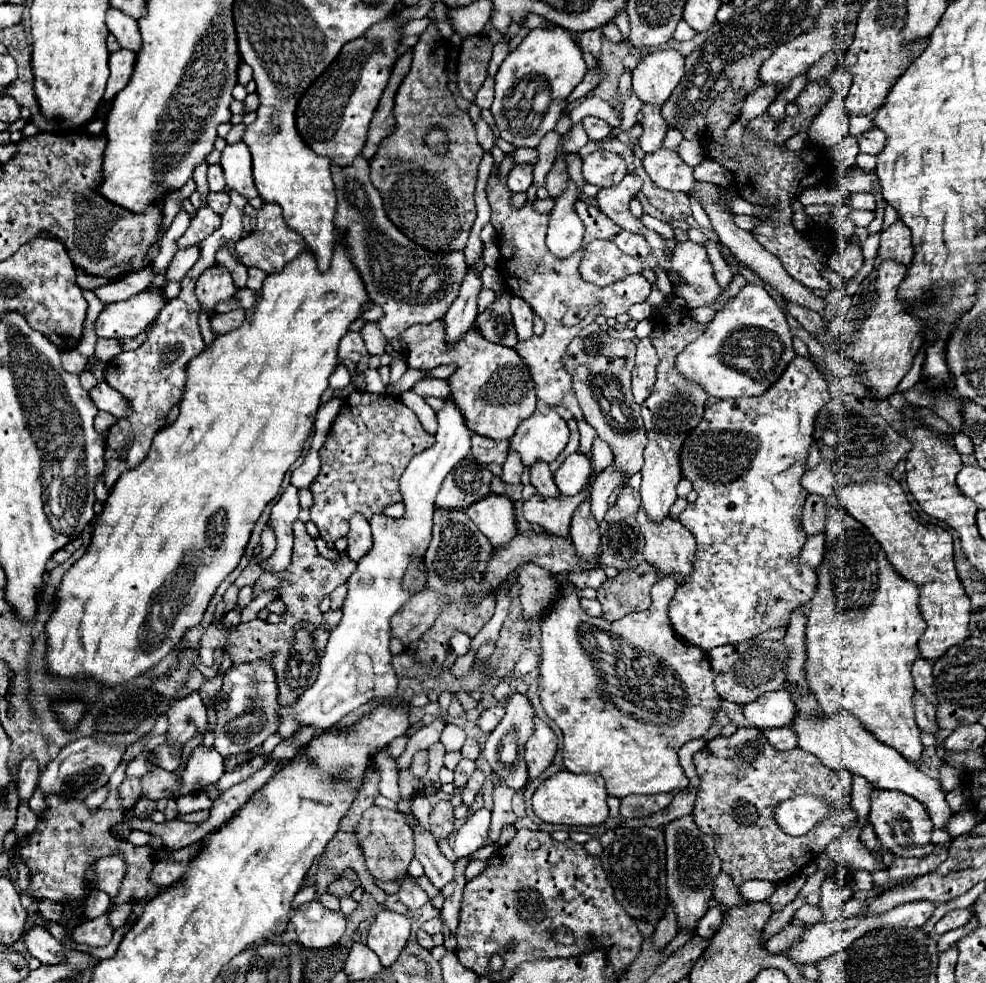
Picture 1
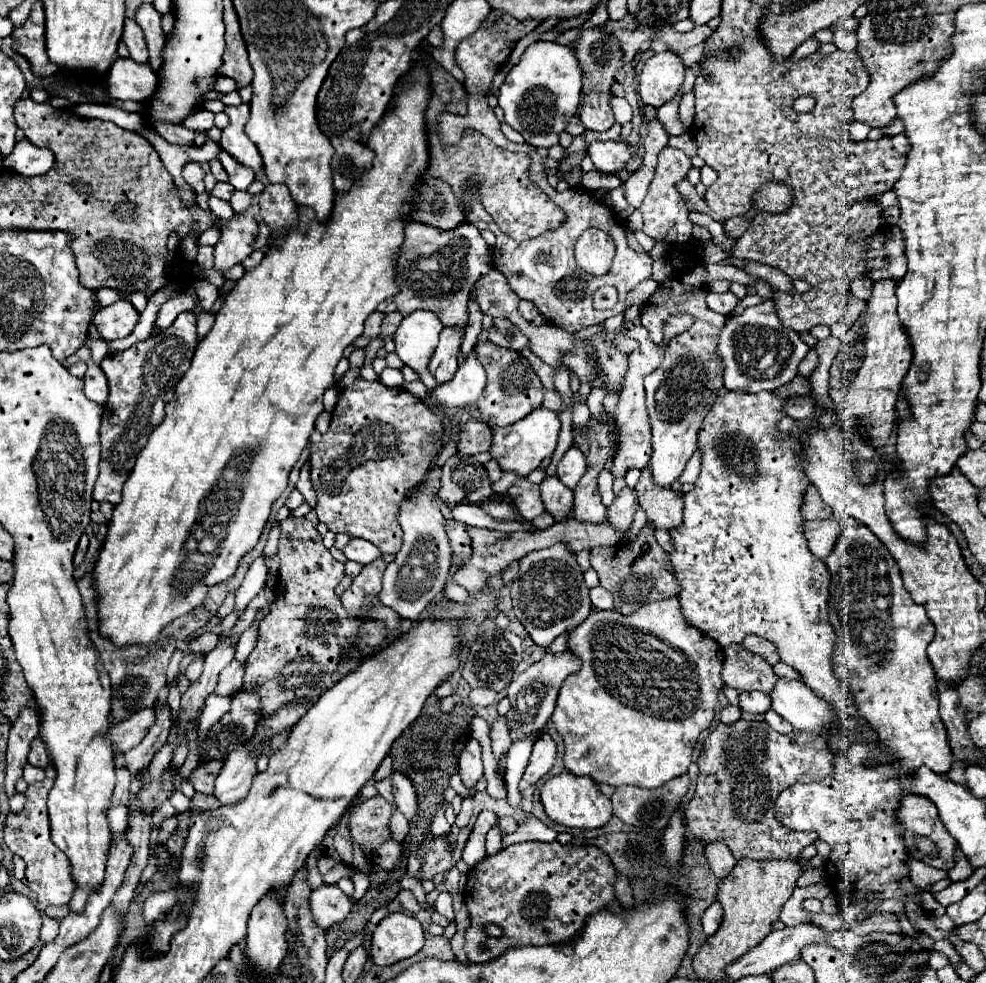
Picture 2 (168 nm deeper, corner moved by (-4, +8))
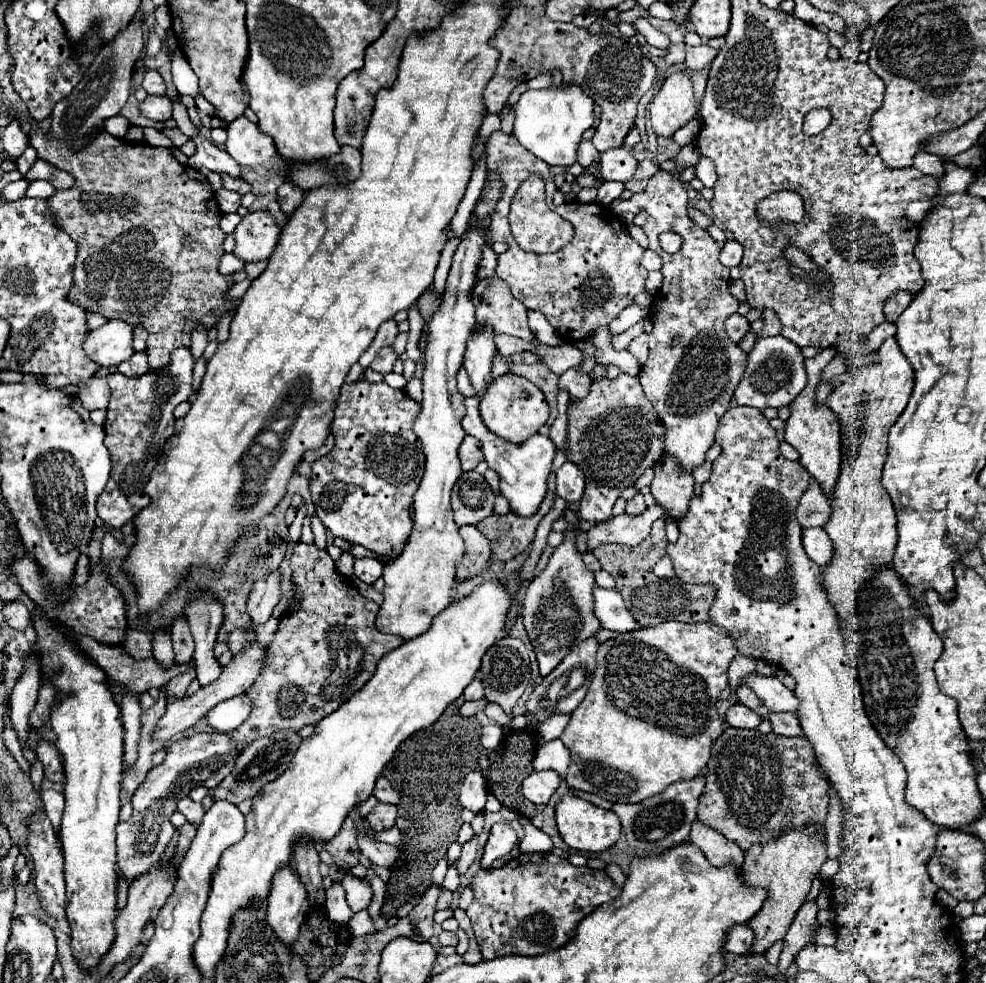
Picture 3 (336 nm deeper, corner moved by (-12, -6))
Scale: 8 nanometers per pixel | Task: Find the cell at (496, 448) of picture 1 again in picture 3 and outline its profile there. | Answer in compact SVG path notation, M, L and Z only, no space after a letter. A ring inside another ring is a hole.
M466 435L460 449L458 449L458 457L460 457L460 463L462 463L462 469L464 471L472 471L476 469L476 465L484 459L482 451L480 451L480 443L476 437L472 435Z

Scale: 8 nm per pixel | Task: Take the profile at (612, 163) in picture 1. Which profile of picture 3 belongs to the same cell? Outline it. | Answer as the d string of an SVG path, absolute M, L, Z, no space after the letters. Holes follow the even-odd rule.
M618 147L618 149L610 149L606 153L602 153L600 157L600 175L606 181L628 181L632 179L634 171L636 171L638 161L634 159L632 151L626 147Z

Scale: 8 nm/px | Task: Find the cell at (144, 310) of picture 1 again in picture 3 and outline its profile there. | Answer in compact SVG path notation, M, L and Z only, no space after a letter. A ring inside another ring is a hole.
M120 319L106 321L102 327L90 331L84 339L84 353L100 367L120 365L130 359L132 351L132 327Z

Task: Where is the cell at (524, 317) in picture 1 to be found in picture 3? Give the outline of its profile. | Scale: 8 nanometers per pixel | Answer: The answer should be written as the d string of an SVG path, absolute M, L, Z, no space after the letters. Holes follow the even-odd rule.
M528 311L528 327L534 337L544 345L560 345L562 339L556 329L548 323L548 319L540 311Z

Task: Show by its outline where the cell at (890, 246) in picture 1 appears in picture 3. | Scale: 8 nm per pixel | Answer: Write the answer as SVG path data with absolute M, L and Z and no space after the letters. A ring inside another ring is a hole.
M904 291L896 293L894 297L890 297L890 299L886 301L886 307L884 307L886 319L892 321L892 323L896 323L896 319L900 317L900 313L902 313L910 303L912 303L912 295L910 295L910 293L904 293Z

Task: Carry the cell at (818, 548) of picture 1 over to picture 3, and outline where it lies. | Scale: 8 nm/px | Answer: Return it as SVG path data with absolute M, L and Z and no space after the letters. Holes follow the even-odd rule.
M802 529L802 543L808 557L824 567L832 559L832 541L822 529Z

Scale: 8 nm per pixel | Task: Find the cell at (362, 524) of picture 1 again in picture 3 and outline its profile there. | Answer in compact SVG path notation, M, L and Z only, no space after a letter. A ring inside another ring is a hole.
M356 559L354 563L354 575L364 581L366 585L374 585L376 579L382 575L382 563L376 559Z

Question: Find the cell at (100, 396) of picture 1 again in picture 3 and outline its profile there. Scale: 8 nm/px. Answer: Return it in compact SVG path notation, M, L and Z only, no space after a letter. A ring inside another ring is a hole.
M92 377L92 379L78 381L76 397L82 401L82 407L88 411L106 409L108 407L108 383L106 383L106 379Z

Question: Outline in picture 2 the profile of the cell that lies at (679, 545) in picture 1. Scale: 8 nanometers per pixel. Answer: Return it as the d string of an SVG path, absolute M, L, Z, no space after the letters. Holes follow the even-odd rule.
M648 467L642 469L636 491L638 503L646 511L646 519L654 529L672 531L682 525L682 497L672 489L660 489L652 485Z

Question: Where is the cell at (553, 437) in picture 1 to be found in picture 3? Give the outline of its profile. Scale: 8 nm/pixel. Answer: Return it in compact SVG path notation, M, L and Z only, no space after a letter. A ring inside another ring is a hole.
M476 397L466 399L466 409L468 409L468 413L462 419L462 427L468 435L474 435L480 441L488 467L500 475L500 493L508 499L510 511L520 517L532 517L538 511L538 507L546 495L546 479L552 471L552 461L556 455L554 443L542 433L532 435L530 439L526 439L520 445L510 443L498 435L492 435L492 431L488 431L488 427L484 427Z

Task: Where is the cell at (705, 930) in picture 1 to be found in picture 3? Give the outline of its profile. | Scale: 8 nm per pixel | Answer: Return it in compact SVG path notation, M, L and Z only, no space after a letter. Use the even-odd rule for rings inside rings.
M732 927L732 931L728 933L728 939L726 939L726 951L728 953L734 953L734 955L750 955L750 949L752 949L752 943L754 943L754 933L750 927Z

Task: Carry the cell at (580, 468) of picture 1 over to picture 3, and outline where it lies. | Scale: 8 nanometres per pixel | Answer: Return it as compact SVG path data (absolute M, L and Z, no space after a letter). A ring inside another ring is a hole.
M566 461L556 471L556 491L558 491L558 497L566 499L568 503L580 501L584 493L584 473L574 463Z

